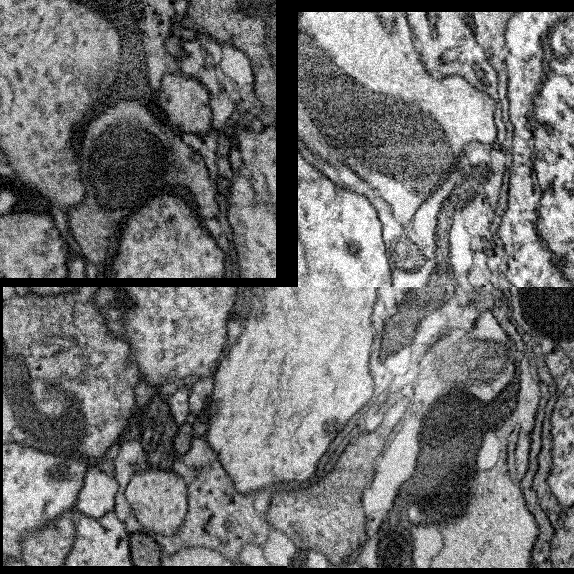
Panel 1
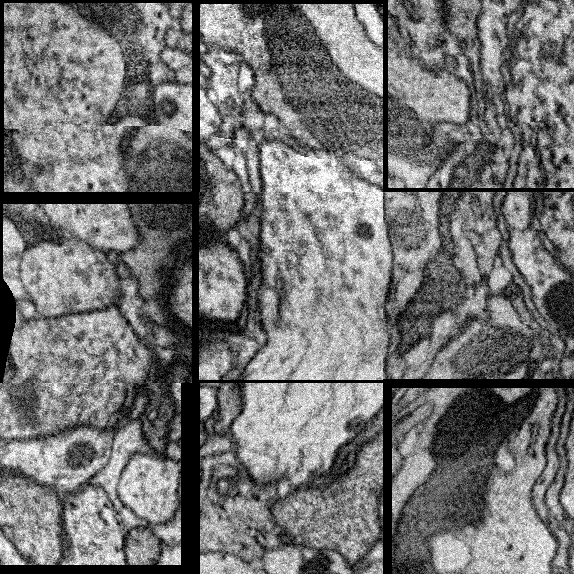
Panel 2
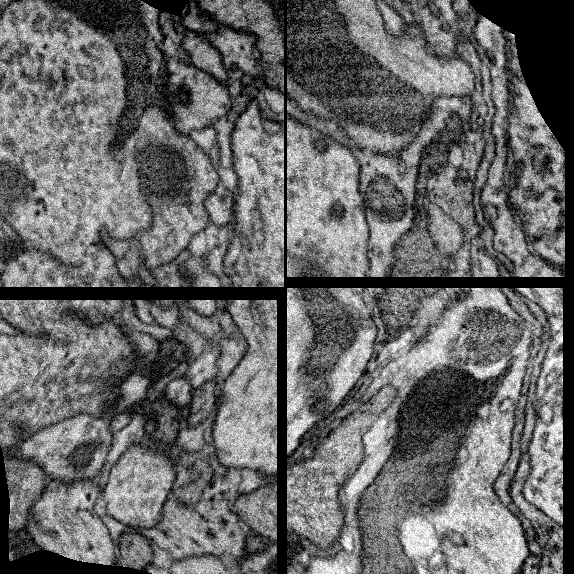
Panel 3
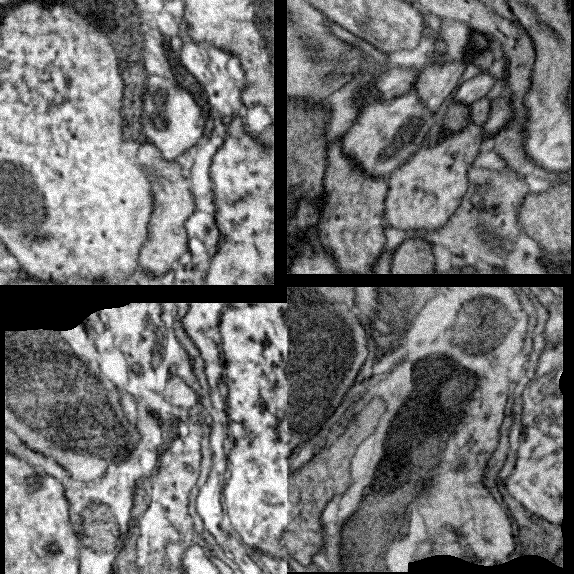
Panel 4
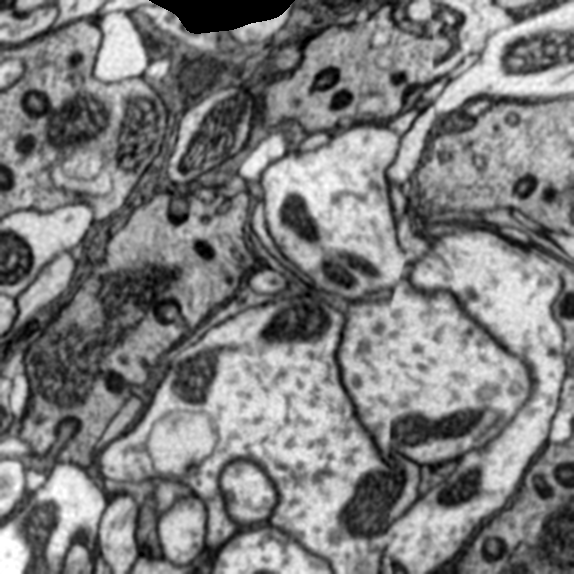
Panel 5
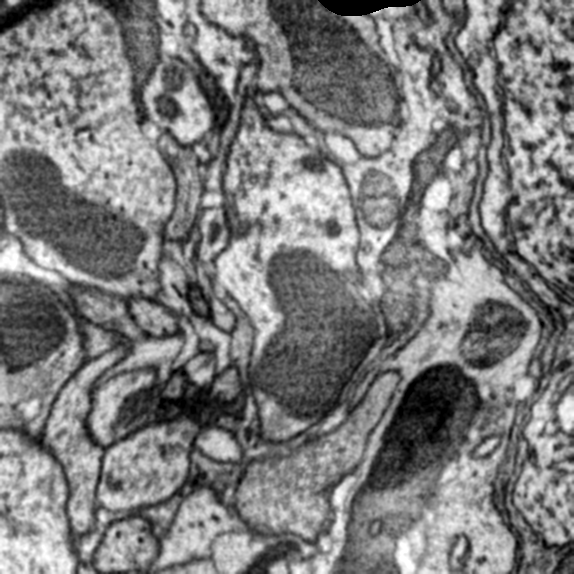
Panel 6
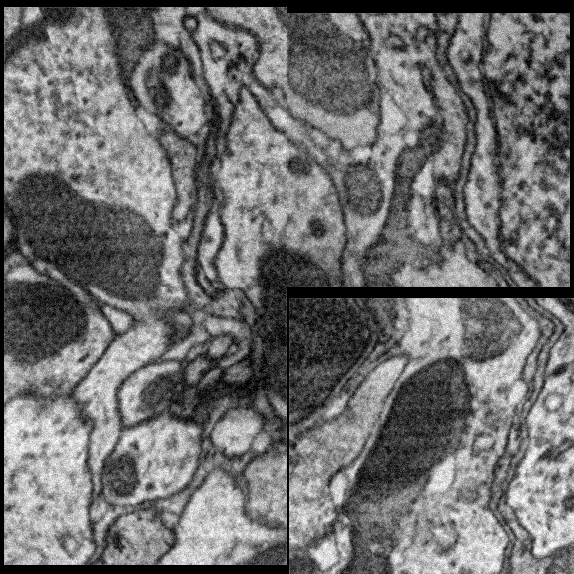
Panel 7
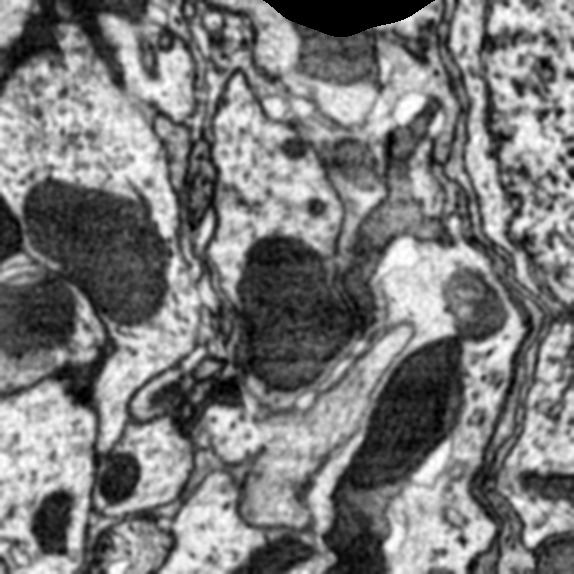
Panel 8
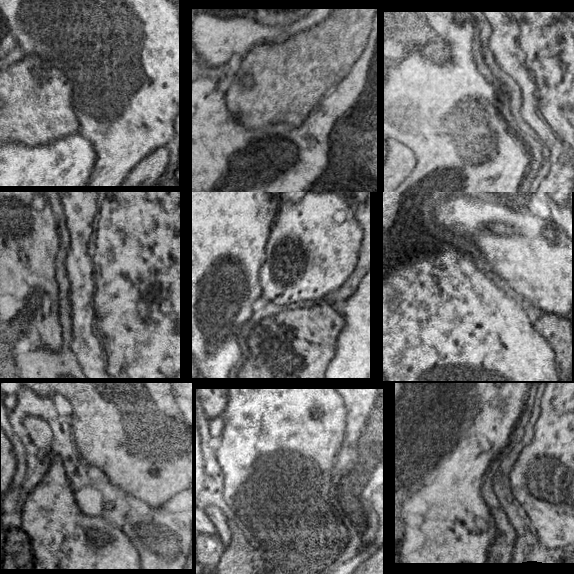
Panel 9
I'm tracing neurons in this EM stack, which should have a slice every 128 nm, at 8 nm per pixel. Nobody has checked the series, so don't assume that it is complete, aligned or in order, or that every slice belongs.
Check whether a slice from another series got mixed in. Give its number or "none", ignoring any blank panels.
5

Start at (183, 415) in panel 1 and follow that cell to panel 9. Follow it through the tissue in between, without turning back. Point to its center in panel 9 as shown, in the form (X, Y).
(204, 525)

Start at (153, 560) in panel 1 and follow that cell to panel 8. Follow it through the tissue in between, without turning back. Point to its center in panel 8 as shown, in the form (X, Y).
(128, 554)

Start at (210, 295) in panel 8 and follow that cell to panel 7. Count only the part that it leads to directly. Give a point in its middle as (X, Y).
(212, 238)

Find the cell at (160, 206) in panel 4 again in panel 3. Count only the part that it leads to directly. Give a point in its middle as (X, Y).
(178, 176)

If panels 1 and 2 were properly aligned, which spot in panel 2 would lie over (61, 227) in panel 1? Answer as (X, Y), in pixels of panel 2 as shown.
(90, 249)

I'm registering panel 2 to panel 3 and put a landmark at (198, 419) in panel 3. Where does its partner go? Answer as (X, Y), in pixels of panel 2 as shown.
(225, 417)

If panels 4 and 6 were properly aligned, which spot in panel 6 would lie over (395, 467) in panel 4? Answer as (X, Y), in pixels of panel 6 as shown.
(407, 454)

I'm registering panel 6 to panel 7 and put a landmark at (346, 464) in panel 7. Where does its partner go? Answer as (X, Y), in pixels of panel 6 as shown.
(350, 462)

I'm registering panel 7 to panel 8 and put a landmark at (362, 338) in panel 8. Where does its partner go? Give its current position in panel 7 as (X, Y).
(365, 353)

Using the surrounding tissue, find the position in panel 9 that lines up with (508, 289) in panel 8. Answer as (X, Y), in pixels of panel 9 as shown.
(516, 123)

